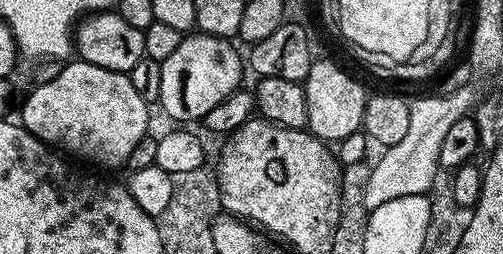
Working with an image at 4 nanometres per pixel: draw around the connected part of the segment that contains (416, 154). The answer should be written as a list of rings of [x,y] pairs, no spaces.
[[[458,87],[451,95],[426,95],[418,100],[415,98],[410,104],[412,118],[408,134],[397,145],[385,148],[381,152],[378,164],[375,162],[370,168],[363,201],[367,212],[372,212],[385,202],[400,197],[426,195],[434,183],[434,178],[440,174],[438,154],[448,129],[456,121],[469,116],[475,110],[475,106],[476,98],[474,99],[474,91],[470,87]]]

